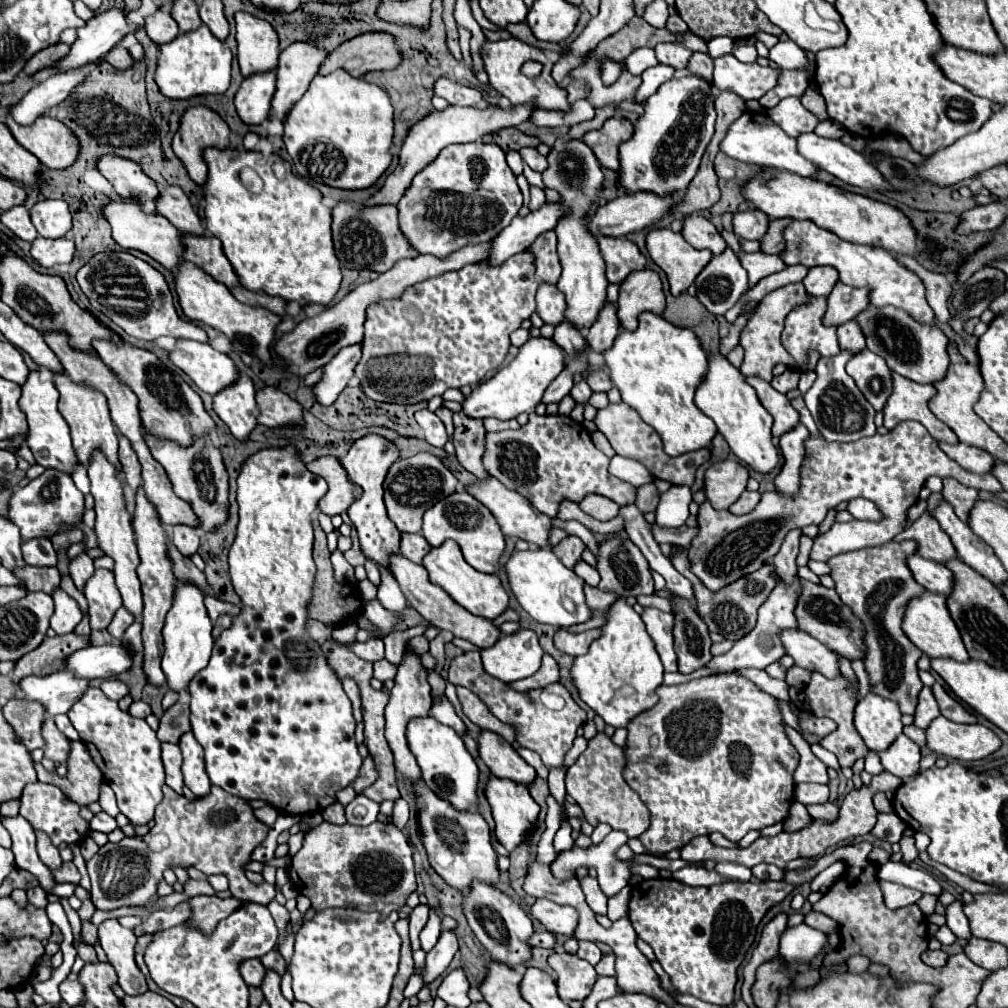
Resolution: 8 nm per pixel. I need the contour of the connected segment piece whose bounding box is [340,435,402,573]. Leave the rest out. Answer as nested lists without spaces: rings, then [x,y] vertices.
[[[366,435],[366,437],[354,441],[350,451],[340,459],[342,467],[348,473],[348,479],[362,489],[362,495],[358,499],[354,499],[354,503],[348,507],[348,517],[358,531],[360,549],[362,549],[366,559],[372,559],[374,563],[386,567],[390,573],[392,573],[392,569],[390,569],[388,555],[398,553],[398,543],[400,543],[402,535],[394,527],[394,523],[390,523],[390,519],[386,515],[386,507],[384,507],[384,501],[382,501],[382,495],[384,495],[382,483],[384,483],[384,477],[386,477],[390,465],[396,459],[398,459],[398,449],[378,435]]]

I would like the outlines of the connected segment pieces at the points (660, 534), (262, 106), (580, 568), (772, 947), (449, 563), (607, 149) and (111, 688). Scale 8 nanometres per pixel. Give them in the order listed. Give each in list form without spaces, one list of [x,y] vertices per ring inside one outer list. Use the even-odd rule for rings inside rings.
[[[652,523],[652,535],[658,543],[668,543],[668,545],[678,545],[678,547],[688,547],[690,541],[696,537],[696,527],[690,529],[686,525],[678,527],[678,529],[660,529],[656,523]]]
[[[266,71],[258,75],[250,75],[240,85],[234,105],[236,113],[246,125],[260,125],[264,119],[268,119],[270,101],[276,87],[276,71]]]
[[[583,560],[575,565],[574,572],[590,586],[597,587],[600,581],[598,571]]]
[[[776,915],[762,931],[762,937],[760,937],[760,943],[758,947],[754,949],[754,955],[750,959],[750,963],[744,967],[744,983],[742,983],[742,999],[748,1007],[754,1007],[754,1001],[752,1001],[752,995],[750,995],[750,987],[754,983],[754,975],[756,975],[756,969],[774,959],[778,955],[778,943],[780,943],[780,935],[782,935],[782,929],[786,929],[786,915]]]
[[[446,541],[440,547],[432,549],[424,557],[424,567],[430,575],[430,581],[434,585],[442,587],[458,605],[468,609],[472,615],[480,615],[480,617],[486,617],[486,619],[492,621],[508,609],[508,593],[504,591],[498,575],[488,575],[488,573],[474,571],[466,563],[466,559],[462,559],[462,553],[458,551],[458,543]]]
[[[610,117],[602,129],[588,131],[582,141],[594,151],[602,167],[608,167],[612,171],[620,169],[618,161],[618,147],[620,143],[628,141],[634,133],[634,125],[624,117]]]
[[[106,679],[106,681],[102,681],[100,689],[102,689],[110,699],[114,699],[114,701],[120,701],[124,695],[130,693],[128,685],[122,683],[120,679]]]

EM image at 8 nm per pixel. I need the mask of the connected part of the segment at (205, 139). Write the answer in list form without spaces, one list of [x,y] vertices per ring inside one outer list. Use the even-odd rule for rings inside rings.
[[[190,107],[184,117],[182,117],[182,123],[180,123],[180,129],[178,133],[174,135],[172,139],[172,149],[174,153],[180,157],[180,161],[184,163],[190,179],[196,183],[196,185],[202,185],[206,183],[206,161],[202,159],[202,149],[206,147],[216,147],[216,149],[228,149],[230,147],[230,129],[228,125],[220,119],[218,113],[210,111],[208,107]]]

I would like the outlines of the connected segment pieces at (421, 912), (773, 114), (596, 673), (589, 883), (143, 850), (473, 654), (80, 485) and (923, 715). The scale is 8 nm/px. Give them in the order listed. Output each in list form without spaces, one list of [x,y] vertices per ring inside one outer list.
[[[418,905],[416,909],[412,909],[410,913],[410,941],[412,941],[412,949],[418,951],[420,949],[420,931],[424,929],[426,921],[428,921],[428,913],[430,913],[430,907],[428,905]]]
[[[788,97],[780,101],[774,109],[768,109],[768,115],[776,125],[780,125],[792,137],[813,132],[819,122],[797,97]]]
[[[620,597],[608,611],[606,611],[606,625],[602,627],[602,637],[596,639],[586,655],[580,655],[574,659],[570,675],[572,675],[572,683],[578,689],[580,699],[596,713],[600,715],[608,725],[612,725],[614,729],[618,727],[626,727],[636,715],[648,711],[650,707],[654,707],[658,703],[658,695],[656,689],[662,683],[662,675],[664,675],[664,667],[660,663],[660,657],[654,649],[654,643],[650,639],[650,635],[646,633],[646,627],[640,619],[640,615],[626,605],[626,599]]]
[[[587,875],[583,879],[579,880],[579,882],[585,895],[586,902],[594,913],[606,915],[608,898],[604,893],[602,893],[597,879]]]
[[[168,785],[162,787],[162,793],[164,797],[156,807],[156,815],[154,815],[156,825],[150,829],[146,837],[126,837],[116,845],[108,843],[100,847],[100,851],[86,863],[90,881],[92,881],[92,901],[98,909],[110,911],[122,905],[146,905],[156,895],[156,885],[158,881],[162,881],[162,873],[164,869],[170,869],[170,865],[184,867],[184,869],[196,867],[206,875],[220,873],[230,881],[232,895],[242,901],[268,905],[276,897],[274,885],[254,885],[244,877],[244,865],[250,861],[250,853],[254,851],[254,847],[258,847],[264,841],[268,833],[268,827],[254,817],[246,801],[222,791],[220,787],[212,787],[210,795],[196,801],[188,801],[186,797],[176,795]]]
[[[468,651],[454,657],[450,661],[448,681],[452,685],[460,685],[474,691],[488,705],[492,715],[496,715],[504,723],[512,723],[518,729],[518,743],[536,751],[546,767],[562,767],[564,755],[576,739],[578,727],[586,723],[586,711],[574,703],[570,693],[560,683],[528,693],[512,691],[506,683],[498,681],[496,677],[484,671],[478,651]]]
[[[82,464],[74,467],[74,473],[72,474],[74,484],[84,495],[90,493],[90,482],[87,476],[87,469]]]
[[[924,687],[920,691],[920,701],[918,701],[918,711],[914,715],[914,725],[926,729],[930,725],[930,721],[934,721],[934,717],[938,717],[938,715],[940,715],[940,709],[938,709],[938,703],[932,695],[932,689]]]

